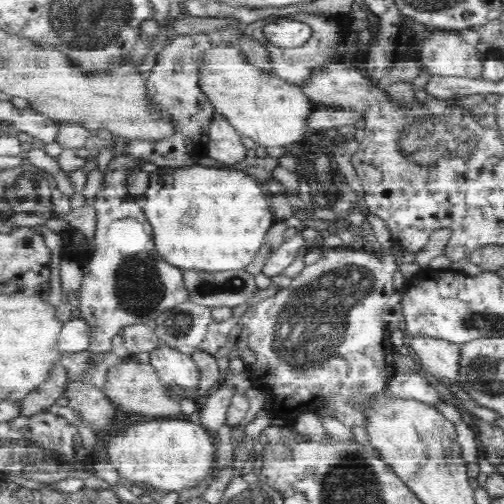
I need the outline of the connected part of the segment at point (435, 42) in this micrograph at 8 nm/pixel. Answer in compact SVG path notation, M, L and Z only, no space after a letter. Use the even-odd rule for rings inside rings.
M438 31L421 47L422 68L431 75L480 78L485 57L477 47L467 44L458 32Z

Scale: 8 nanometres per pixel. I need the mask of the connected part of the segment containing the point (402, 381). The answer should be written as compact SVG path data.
M396 372L387 388L395 400L416 400L430 406L443 401L436 389L418 372Z

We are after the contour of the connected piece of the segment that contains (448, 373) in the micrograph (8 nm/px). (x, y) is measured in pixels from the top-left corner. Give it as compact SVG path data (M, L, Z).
M408 335L406 344L414 350L422 368L433 377L456 379L460 345L424 335Z

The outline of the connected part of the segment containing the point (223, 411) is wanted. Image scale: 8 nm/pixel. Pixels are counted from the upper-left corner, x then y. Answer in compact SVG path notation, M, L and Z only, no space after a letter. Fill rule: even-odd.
M218 385L201 403L200 426L207 430L215 442L218 441L220 428L227 424L227 411L234 394L234 390Z

